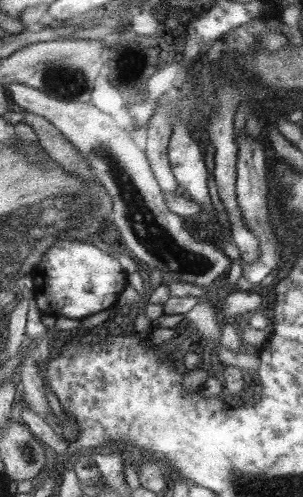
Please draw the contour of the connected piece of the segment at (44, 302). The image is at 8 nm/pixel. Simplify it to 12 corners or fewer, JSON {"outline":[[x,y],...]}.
{"outline":[[61,239],[31,269],[41,315],[82,320],[117,303],[127,273]]}

